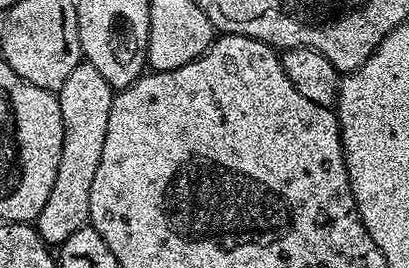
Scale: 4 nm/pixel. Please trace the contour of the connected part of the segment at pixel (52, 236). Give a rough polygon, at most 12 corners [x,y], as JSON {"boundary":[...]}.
{"boundary":[[81,60],[57,92],[61,164],[33,223],[48,247],[89,222],[113,87]]}

